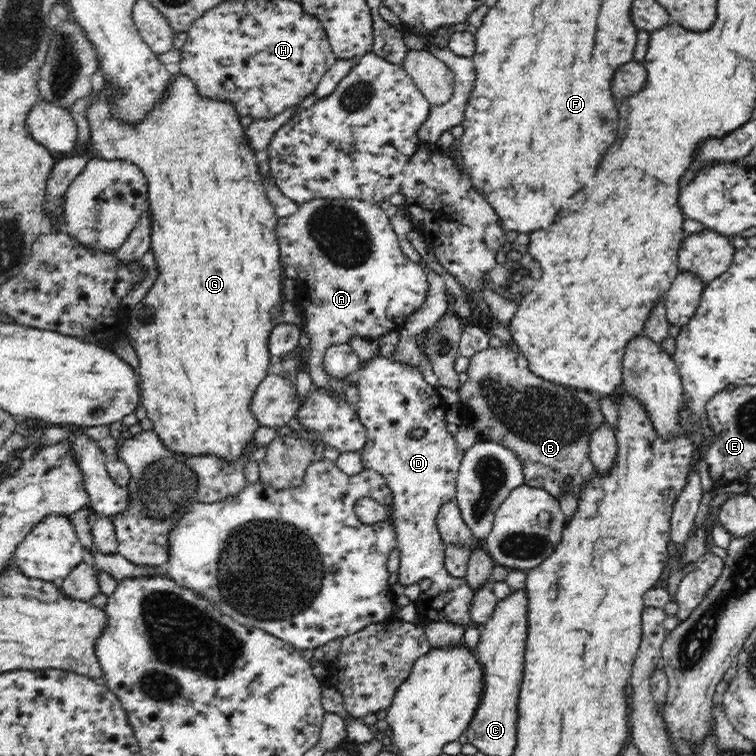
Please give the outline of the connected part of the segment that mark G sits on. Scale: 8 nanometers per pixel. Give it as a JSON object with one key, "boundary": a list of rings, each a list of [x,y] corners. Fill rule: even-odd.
{"boundary":[[[177,68],[173,69],[173,78],[171,79],[170,85],[168,86],[168,89],[164,90],[164,96],[162,98],[158,98],[158,102],[152,106],[152,109],[148,110],[146,114],[144,114],[144,118],[142,120],[138,120],[138,122],[130,122],[128,124],[125,122],[125,120],[121,120],[121,118],[117,118],[115,116],[115,102],[117,101],[117,98],[119,97],[119,89],[114,85],[114,83],[110,83],[108,79],[106,79],[104,88],[102,88],[94,97],[92,102],[87,105],[86,107],[86,112],[85,112],[85,117],[89,123],[89,131],[91,135],[91,143],[92,146],[94,147],[94,152],[98,154],[96,158],[104,159],[104,160],[126,160],[130,161],[130,163],[138,166],[140,168],[140,171],[144,173],[144,177],[146,177],[146,181],[148,181],[148,196],[145,201],[145,206],[146,206],[146,213],[149,214],[150,216],[150,238],[151,238],[151,252],[154,256],[155,260],[155,265],[156,269],[159,272],[158,275],[156,276],[156,279],[154,280],[151,288],[148,290],[146,295],[142,298],[142,300],[134,306],[134,308],[130,312],[130,317],[128,318],[127,326],[129,330],[129,338],[130,342],[133,345],[133,348],[136,351],[136,354],[138,358],[140,358],[140,368],[138,368],[138,376],[140,376],[140,402],[141,405],[146,409],[147,412],[147,418],[149,418],[152,423],[154,423],[154,431],[156,432],[156,435],[160,437],[160,441],[164,443],[164,446],[166,448],[170,448],[172,452],[174,453],[179,453],[179,454],[184,454],[184,455],[216,455],[216,457],[220,457],[222,459],[226,460],[239,460],[240,456],[246,452],[246,448],[248,448],[248,442],[250,440],[253,440],[254,434],[256,433],[256,429],[259,428],[259,423],[258,421],[254,420],[252,418],[252,413],[250,413],[250,402],[252,400],[252,396],[254,392],[256,392],[256,389],[258,388],[258,385],[261,383],[261,380],[264,380],[264,377],[268,374],[268,363],[270,362],[270,353],[268,352],[268,338],[270,338],[270,334],[272,332],[272,328],[276,326],[276,324],[280,322],[292,322],[296,323],[299,327],[300,324],[302,324],[302,319],[300,319],[302,316],[302,313],[299,313],[294,305],[291,304],[285,304],[282,302],[282,286],[283,282],[280,282],[280,278],[282,278],[282,264],[280,257],[280,249],[279,249],[279,244],[277,241],[277,236],[276,236],[276,225],[279,224],[280,218],[275,214],[275,208],[273,207],[273,204],[270,202],[270,199],[268,198],[267,192],[265,191],[265,184],[263,183],[263,179],[260,175],[260,171],[258,170],[258,159],[256,159],[256,151],[253,150],[253,148],[250,146],[249,143],[249,138],[247,137],[245,128],[241,123],[240,123],[240,116],[237,113],[236,107],[233,106],[229,100],[212,100],[211,98],[208,98],[207,96],[202,96],[198,92],[198,87],[194,85],[194,82],[188,78],[188,76],[184,75],[183,72],[177,70]]]}

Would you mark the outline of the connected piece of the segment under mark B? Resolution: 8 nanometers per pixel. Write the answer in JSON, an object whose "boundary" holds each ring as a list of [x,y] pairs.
{"boundary":[[[510,345],[484,349],[471,356],[470,360],[468,379],[458,390],[465,424],[474,429],[481,440],[496,442],[519,458],[523,465],[524,485],[542,488],[557,500],[566,494],[580,500],[587,482],[596,476],[590,459],[592,434],[608,421],[601,411],[601,396],[536,376],[529,369],[528,359],[523,353]]]}

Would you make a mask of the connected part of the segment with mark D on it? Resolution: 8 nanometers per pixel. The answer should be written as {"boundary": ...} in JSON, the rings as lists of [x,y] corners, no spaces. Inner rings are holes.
{"boundary":[[[377,355],[372,361],[360,366],[358,371],[354,371],[349,380],[356,382],[358,386],[360,400],[356,409],[368,432],[368,442],[361,452],[363,469],[372,469],[382,475],[392,494],[392,503],[380,504],[376,512],[370,512],[370,508],[360,506],[356,514],[358,514],[360,522],[364,522],[365,525],[375,525],[382,521],[392,523],[394,535],[396,535],[396,549],[400,553],[400,568],[396,572],[399,584],[405,588],[411,584],[419,584],[421,580],[430,579],[430,588],[422,592],[416,602],[418,624],[423,627],[424,624],[440,622],[440,620],[447,620],[454,624],[466,624],[471,620],[468,610],[470,610],[470,602],[472,602],[475,592],[470,589],[465,578],[452,577],[445,569],[445,548],[447,546],[440,538],[437,529],[437,516],[440,510],[456,498],[457,476],[465,454],[447,428],[448,424],[444,416],[448,410],[448,404],[439,396],[437,387],[433,387],[422,379],[420,371],[412,369],[410,365],[392,361],[390,356]],[[417,428],[422,428],[424,436],[411,437],[411,431]]]}

